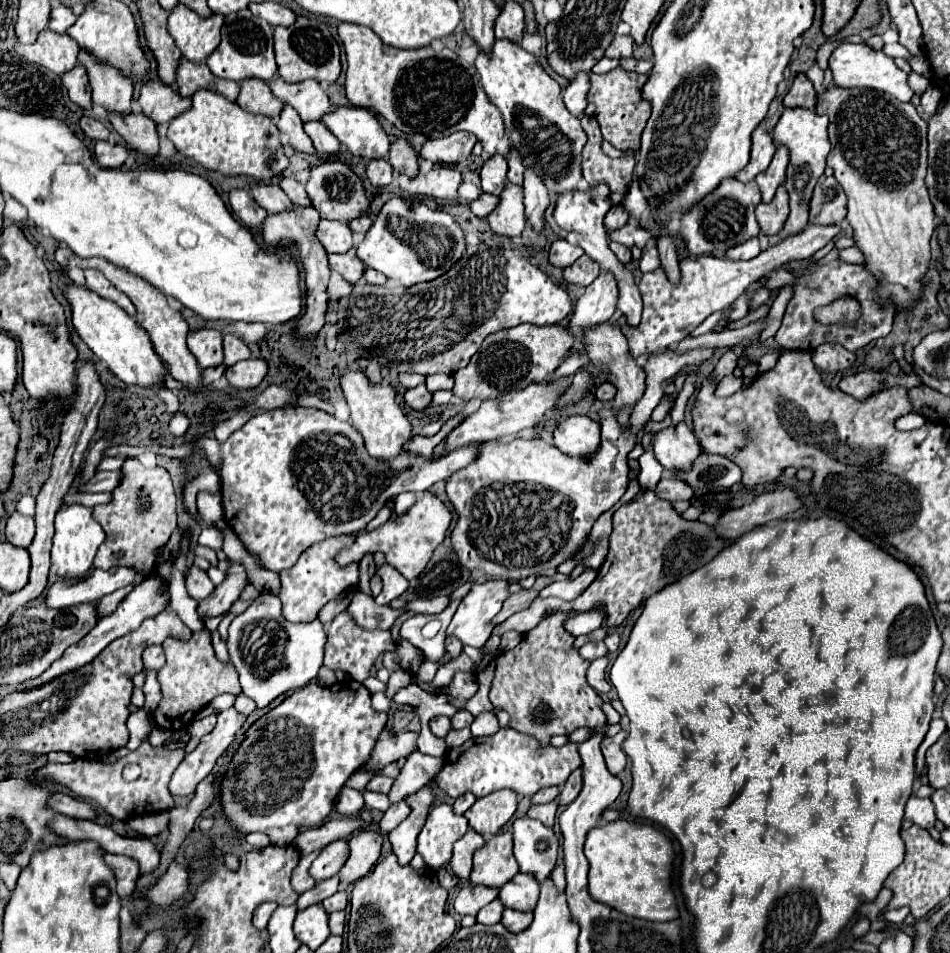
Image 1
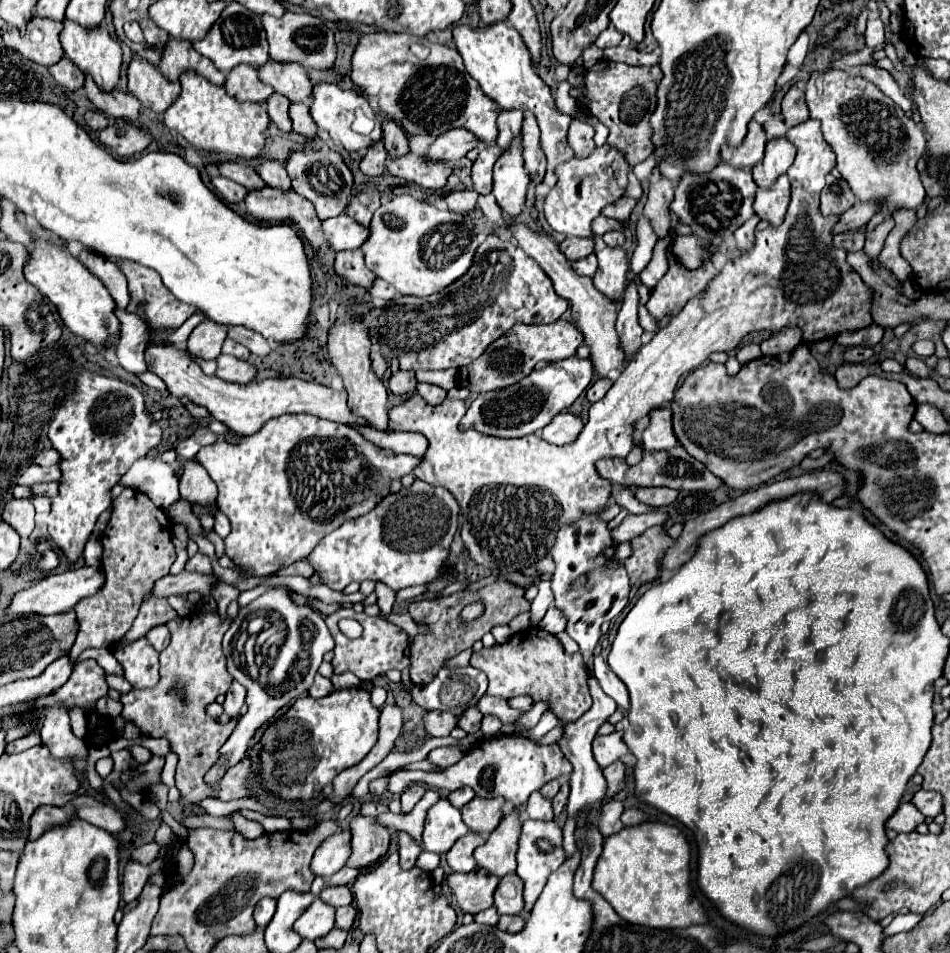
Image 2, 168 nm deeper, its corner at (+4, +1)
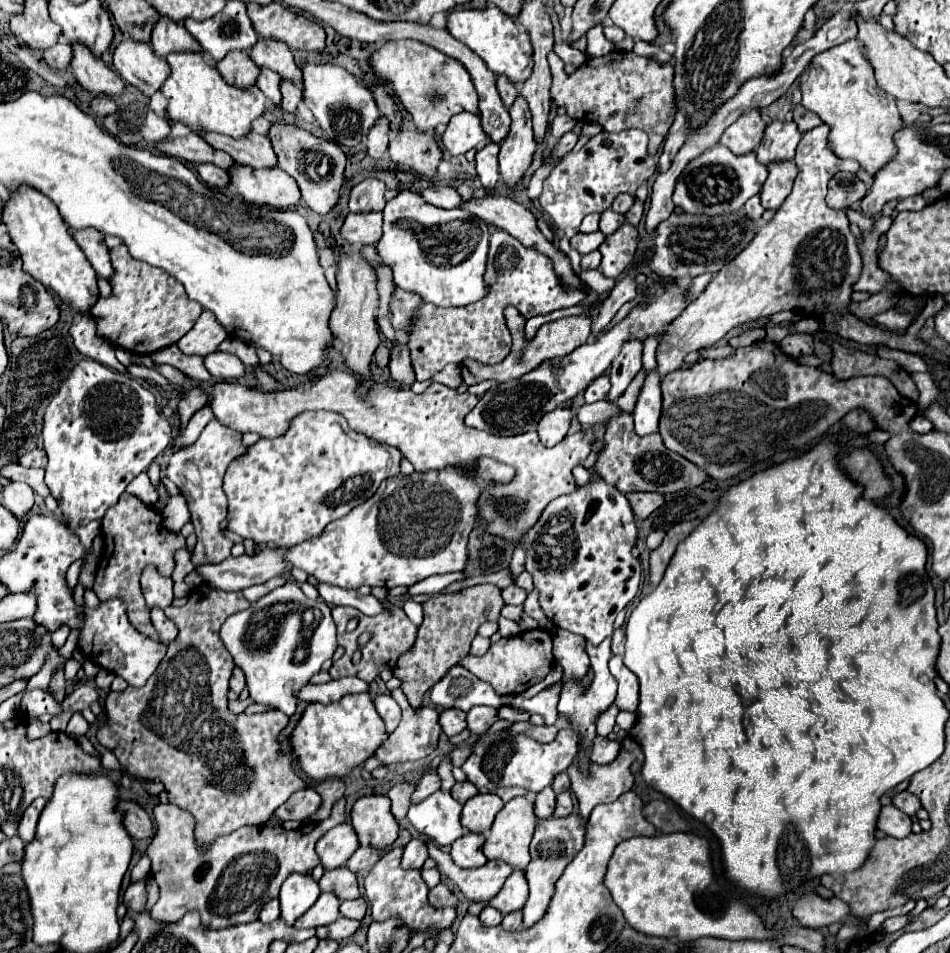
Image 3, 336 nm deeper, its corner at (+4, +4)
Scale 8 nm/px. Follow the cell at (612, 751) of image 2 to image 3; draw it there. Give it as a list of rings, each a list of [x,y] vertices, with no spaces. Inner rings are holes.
[[[596,737],[590,759],[592,759],[594,763],[598,763],[598,765],[606,765],[606,763],[610,763],[610,761],[616,759],[616,755],[620,753],[620,747],[622,747],[622,741],[620,741],[620,739]]]

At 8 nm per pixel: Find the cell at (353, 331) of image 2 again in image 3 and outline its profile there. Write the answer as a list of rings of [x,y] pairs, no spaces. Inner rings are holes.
[[[342,257],[336,273],[338,291],[336,291],[336,307],[330,315],[330,331],[336,341],[342,343],[342,359],[344,365],[358,377],[358,395],[364,397],[370,391],[372,383],[372,357],[376,347],[380,345],[380,337],[376,331],[376,309],[378,309],[378,291],[376,291],[376,273],[374,269],[360,257]]]

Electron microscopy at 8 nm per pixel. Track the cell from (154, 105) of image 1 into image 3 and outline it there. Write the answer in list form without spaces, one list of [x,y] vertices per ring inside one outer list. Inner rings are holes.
[[[128,37],[114,51],[114,69],[146,97],[152,97],[170,75],[166,59],[156,57],[148,43],[138,43]]]

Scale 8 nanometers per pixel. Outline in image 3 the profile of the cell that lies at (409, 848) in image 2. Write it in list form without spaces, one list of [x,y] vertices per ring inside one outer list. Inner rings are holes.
[[[412,839],[412,841],[404,847],[402,867],[404,867],[404,869],[420,869],[426,859],[428,859],[426,845],[424,845],[420,839]]]

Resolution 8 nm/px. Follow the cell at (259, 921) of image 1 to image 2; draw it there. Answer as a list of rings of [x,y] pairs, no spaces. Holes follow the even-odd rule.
[[[264,898],[256,910],[254,910],[254,920],[256,920],[256,926],[268,926],[268,922],[272,920],[276,912],[276,900],[274,898]]]

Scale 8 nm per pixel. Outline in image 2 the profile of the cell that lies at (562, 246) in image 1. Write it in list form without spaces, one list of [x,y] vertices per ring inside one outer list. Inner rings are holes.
[[[566,238],[560,244],[560,250],[568,256],[570,262],[574,262],[594,252],[594,240],[592,238]]]

